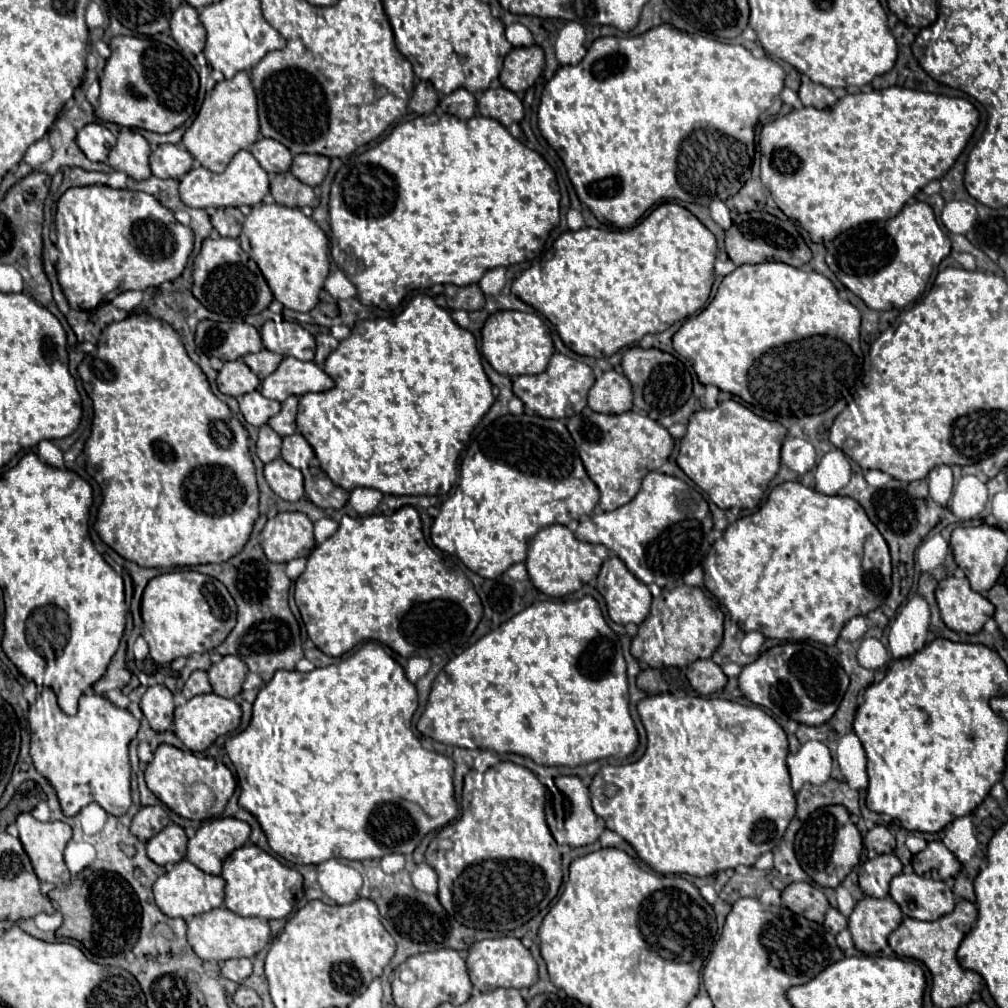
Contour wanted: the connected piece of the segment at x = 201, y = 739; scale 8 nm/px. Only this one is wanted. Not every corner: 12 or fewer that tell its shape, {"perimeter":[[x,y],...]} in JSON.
{"perimeter":[[209,692],[177,706],[173,726],[205,752],[241,720],[237,702]]}

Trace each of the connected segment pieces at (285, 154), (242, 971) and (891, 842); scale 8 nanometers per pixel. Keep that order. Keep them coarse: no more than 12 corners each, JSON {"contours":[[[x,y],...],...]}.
{"contours":[[[259,138],[251,154],[269,172],[287,172],[291,152]],[[249,958],[227,960],[221,974],[245,982],[253,972]],[[885,826],[867,832],[865,846],[877,854],[893,852],[895,838]]]}

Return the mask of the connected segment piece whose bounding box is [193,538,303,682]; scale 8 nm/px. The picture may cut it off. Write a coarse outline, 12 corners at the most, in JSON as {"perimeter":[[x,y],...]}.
{"perimeter":[[253,538],[221,580],[237,624],[219,654],[269,682],[303,658],[291,580]]}

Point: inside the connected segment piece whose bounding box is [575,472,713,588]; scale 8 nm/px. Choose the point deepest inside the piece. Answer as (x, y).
(658, 535)

